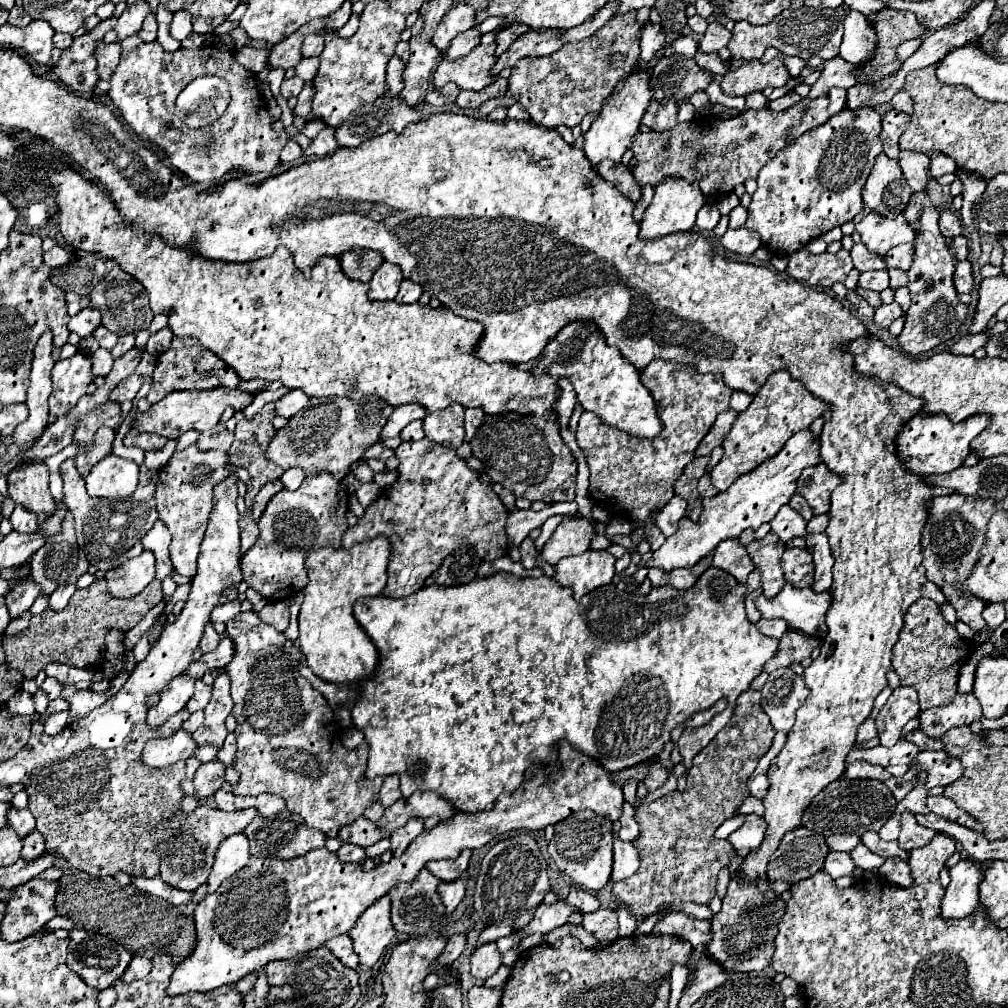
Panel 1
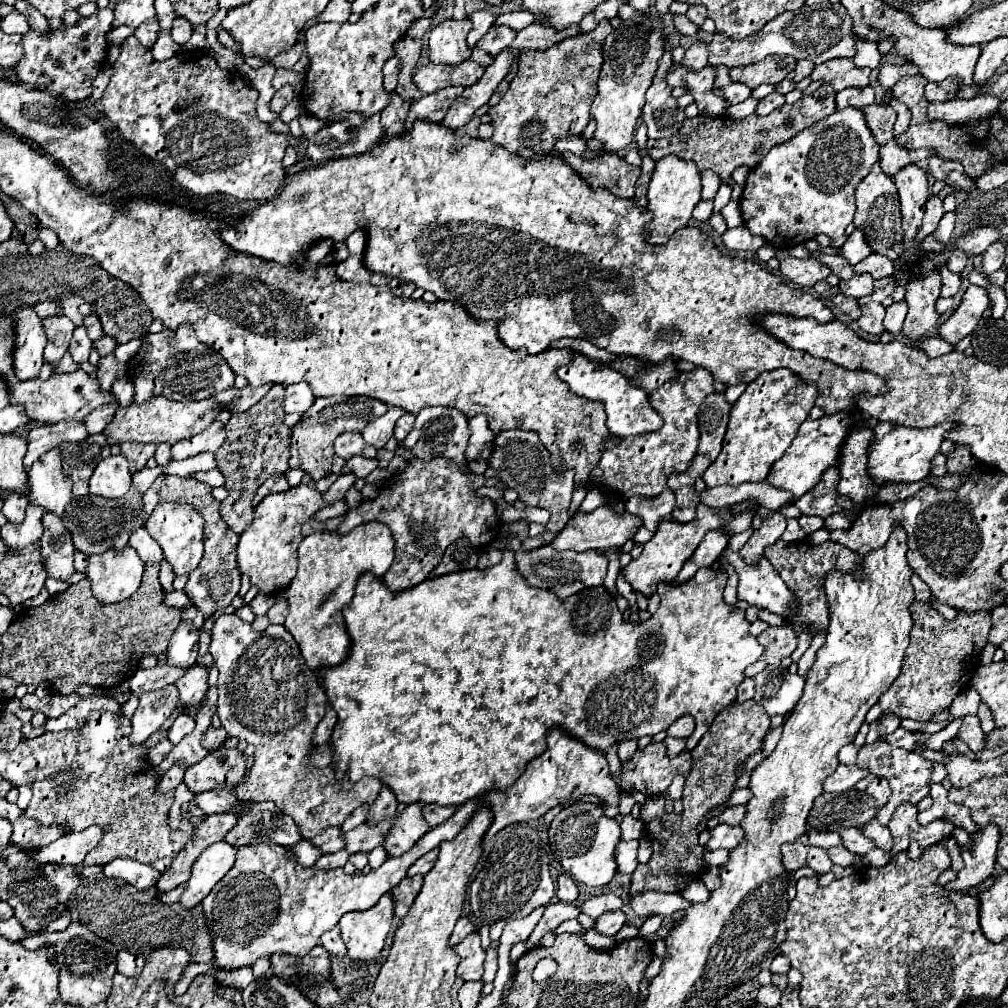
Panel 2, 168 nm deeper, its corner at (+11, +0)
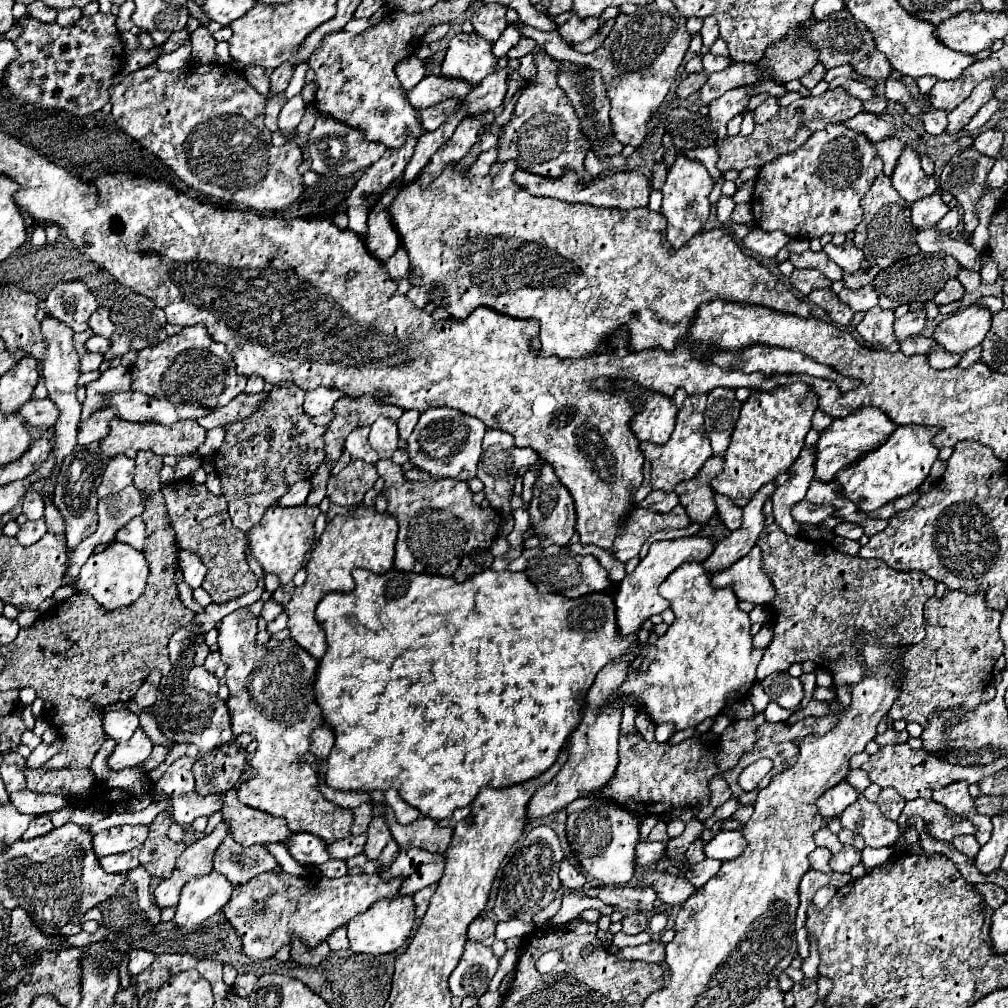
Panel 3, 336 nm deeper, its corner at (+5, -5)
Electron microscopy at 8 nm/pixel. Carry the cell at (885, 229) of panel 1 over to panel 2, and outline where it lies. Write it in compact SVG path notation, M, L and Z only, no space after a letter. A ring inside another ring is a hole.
M853 231L839 249L839 255L843 255L851 265L857 265L859 261L863 261L869 253L871 251L869 251L869 245L865 243L863 231Z

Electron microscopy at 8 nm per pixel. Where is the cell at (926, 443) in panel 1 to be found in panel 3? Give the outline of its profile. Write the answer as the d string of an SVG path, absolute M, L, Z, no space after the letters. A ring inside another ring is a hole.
M897 426L895 432L875 450L865 452L859 460L847 468L843 468L835 478L843 486L845 496L861 510L871 512L881 508L887 502L893 502L913 490L917 490L925 478L933 462L939 458L939 448L935 448L933 438L939 434L939 428L927 426Z

